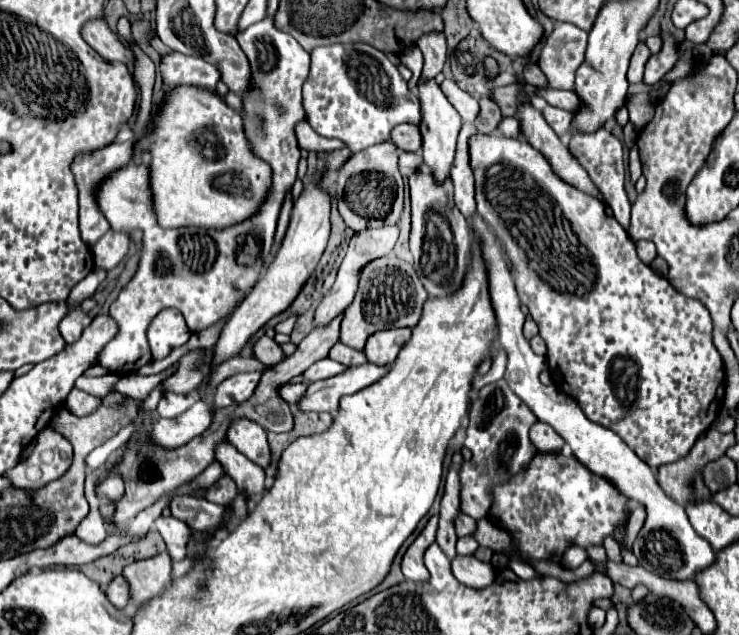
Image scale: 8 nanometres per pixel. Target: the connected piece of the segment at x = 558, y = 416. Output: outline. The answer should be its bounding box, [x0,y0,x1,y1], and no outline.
[472,215,716,579]

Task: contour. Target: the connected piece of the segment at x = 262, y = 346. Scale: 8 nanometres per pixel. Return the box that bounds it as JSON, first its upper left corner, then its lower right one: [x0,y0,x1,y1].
[254,335,286,365]

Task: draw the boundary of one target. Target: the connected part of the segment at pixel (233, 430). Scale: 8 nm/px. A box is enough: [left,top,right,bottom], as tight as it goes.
[228,419,270,469]

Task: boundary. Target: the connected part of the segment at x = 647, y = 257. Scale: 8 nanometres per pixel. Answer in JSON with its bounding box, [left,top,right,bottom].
[636,241,656,265]

